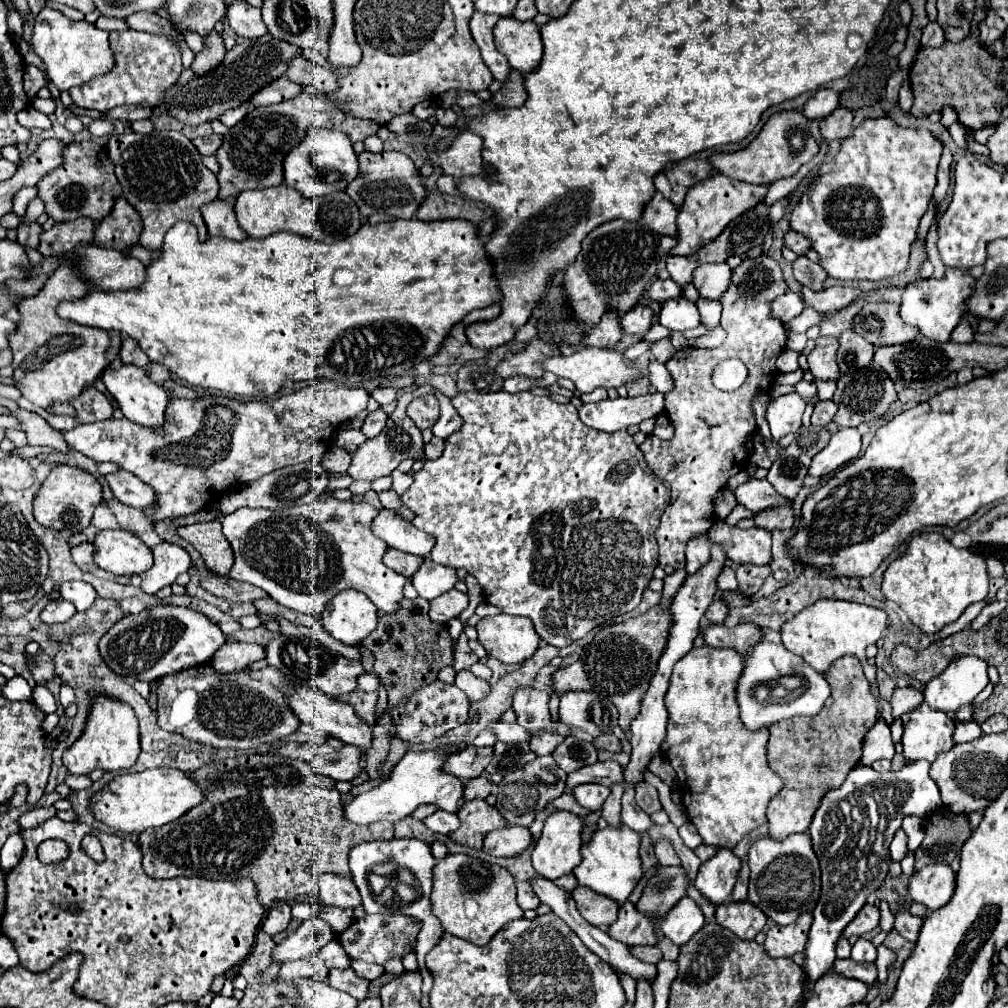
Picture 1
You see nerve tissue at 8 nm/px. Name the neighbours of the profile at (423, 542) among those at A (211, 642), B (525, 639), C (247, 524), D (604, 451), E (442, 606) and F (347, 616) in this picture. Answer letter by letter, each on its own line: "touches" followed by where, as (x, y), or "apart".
A: apart
B: apart
C: touches (375, 534)
D: touches (427, 532)
E: apart
F: apart

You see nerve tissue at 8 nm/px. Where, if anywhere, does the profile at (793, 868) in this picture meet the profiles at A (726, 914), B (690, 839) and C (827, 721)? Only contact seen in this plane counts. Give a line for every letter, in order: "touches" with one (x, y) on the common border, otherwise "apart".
A: touches (758, 907)
B: apart
C: touches (787, 836)

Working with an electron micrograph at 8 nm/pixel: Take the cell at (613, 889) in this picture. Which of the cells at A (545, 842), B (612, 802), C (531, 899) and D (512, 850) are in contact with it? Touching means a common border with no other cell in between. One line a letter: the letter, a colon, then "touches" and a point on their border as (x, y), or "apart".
A: touches (581, 858)
B: touches (615, 826)
C: apart
D: apart

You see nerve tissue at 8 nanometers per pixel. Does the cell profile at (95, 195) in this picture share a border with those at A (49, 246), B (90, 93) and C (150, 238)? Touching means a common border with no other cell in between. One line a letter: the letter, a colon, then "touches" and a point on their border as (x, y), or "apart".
A: touches (77, 218)
B: apart
C: touches (114, 170)

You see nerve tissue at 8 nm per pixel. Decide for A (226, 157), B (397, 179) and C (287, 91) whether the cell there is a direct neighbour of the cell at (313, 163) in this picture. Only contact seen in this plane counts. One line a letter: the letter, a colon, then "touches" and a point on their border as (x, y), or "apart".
A: touches (304, 138)
B: touches (357, 173)
C: apart

